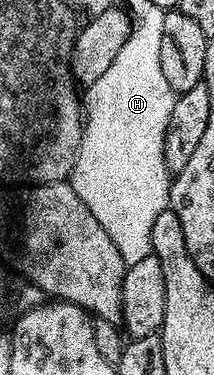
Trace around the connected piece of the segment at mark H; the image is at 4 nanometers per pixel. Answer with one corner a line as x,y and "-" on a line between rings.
121,52
114,66
87,92
84,141
70,183
110,234
125,265
131,266
153,255
154,222
170,208
174,176
168,170
164,147
178,93
166,80
162,56
124,56

